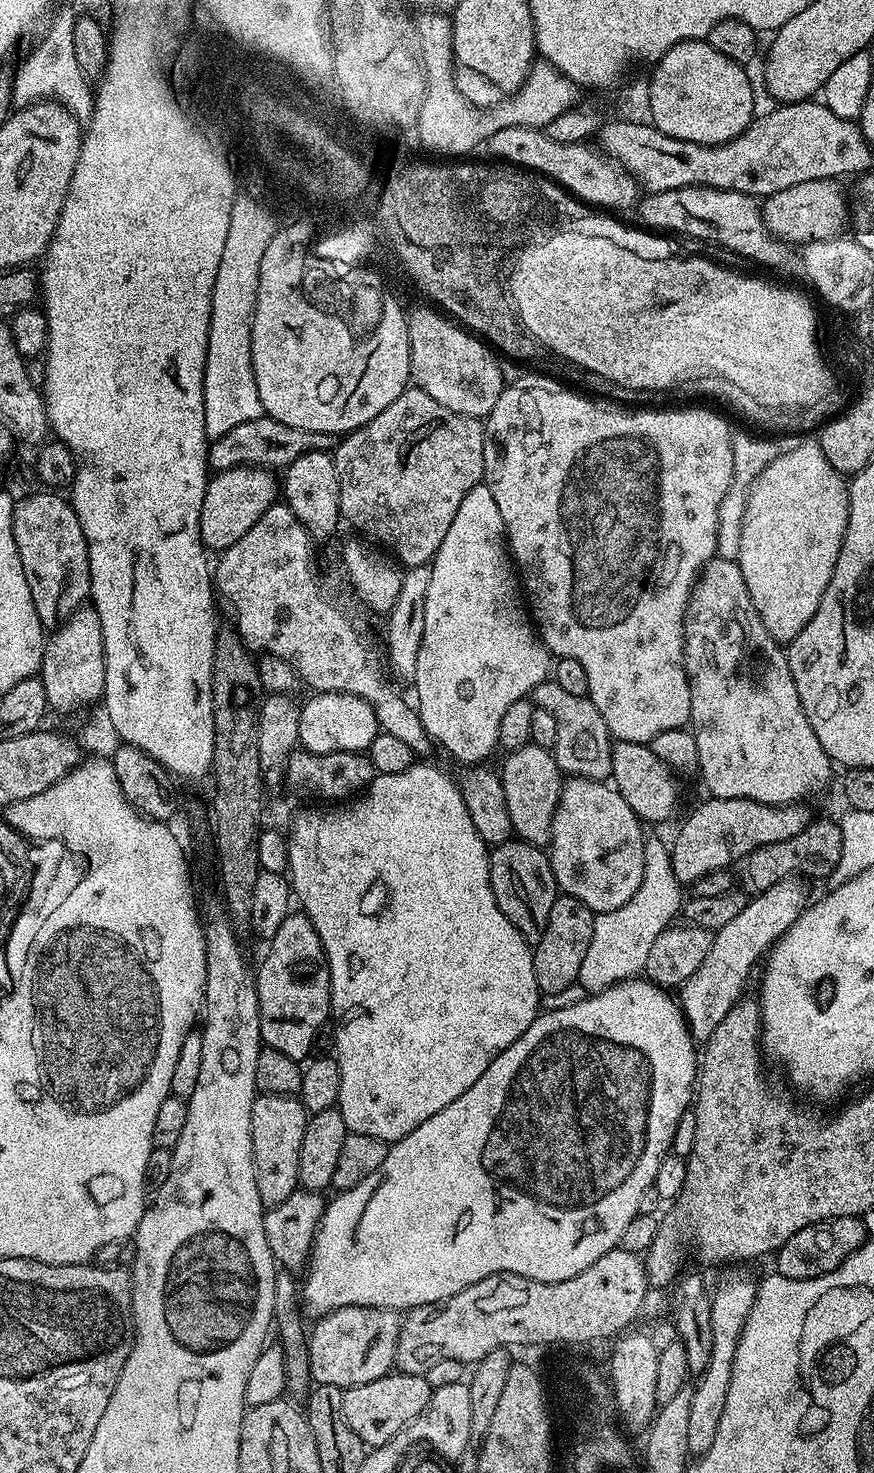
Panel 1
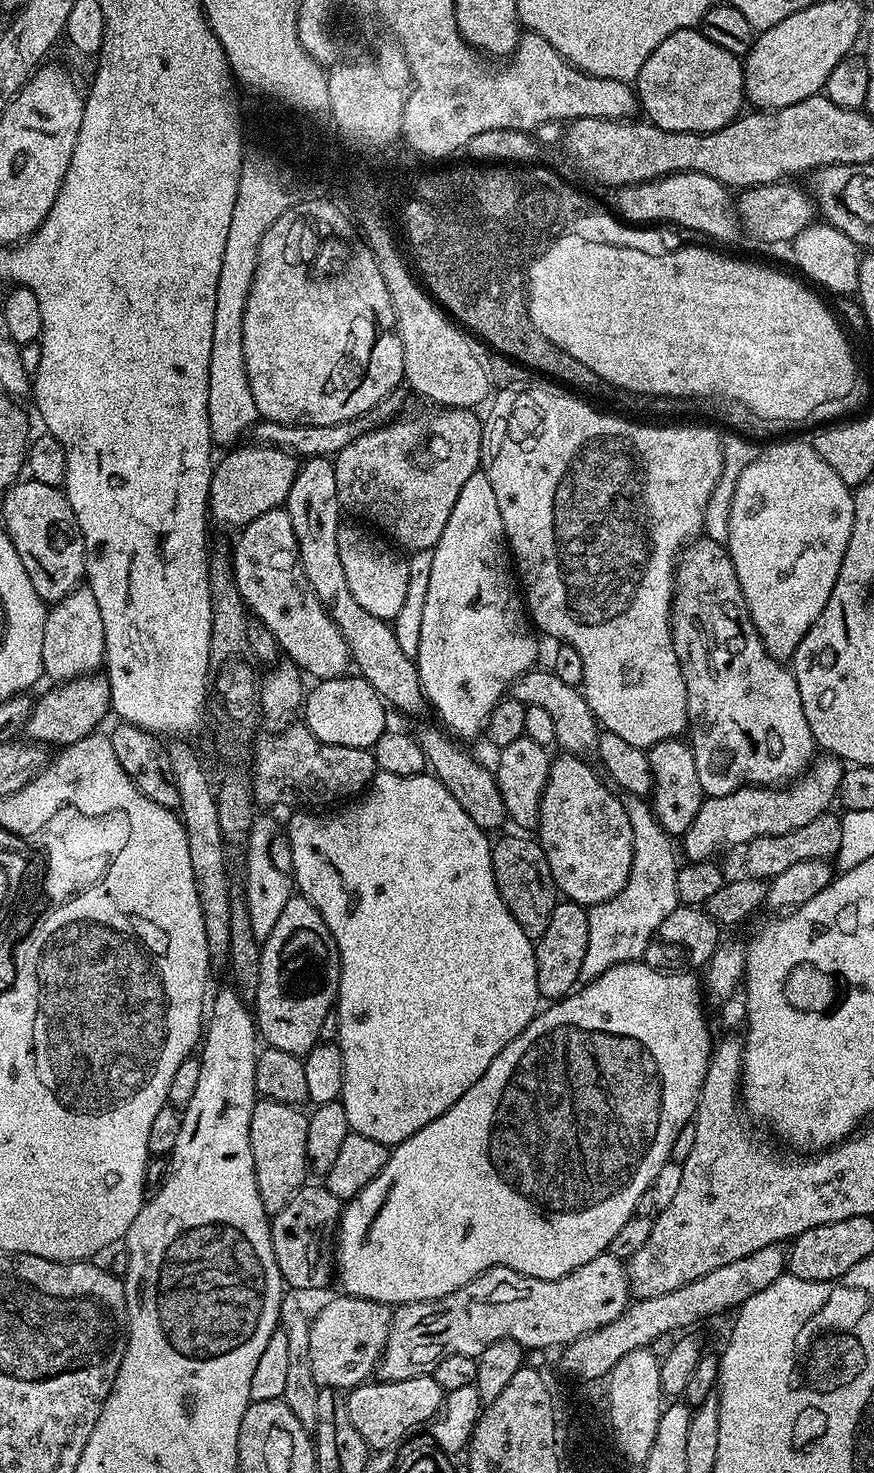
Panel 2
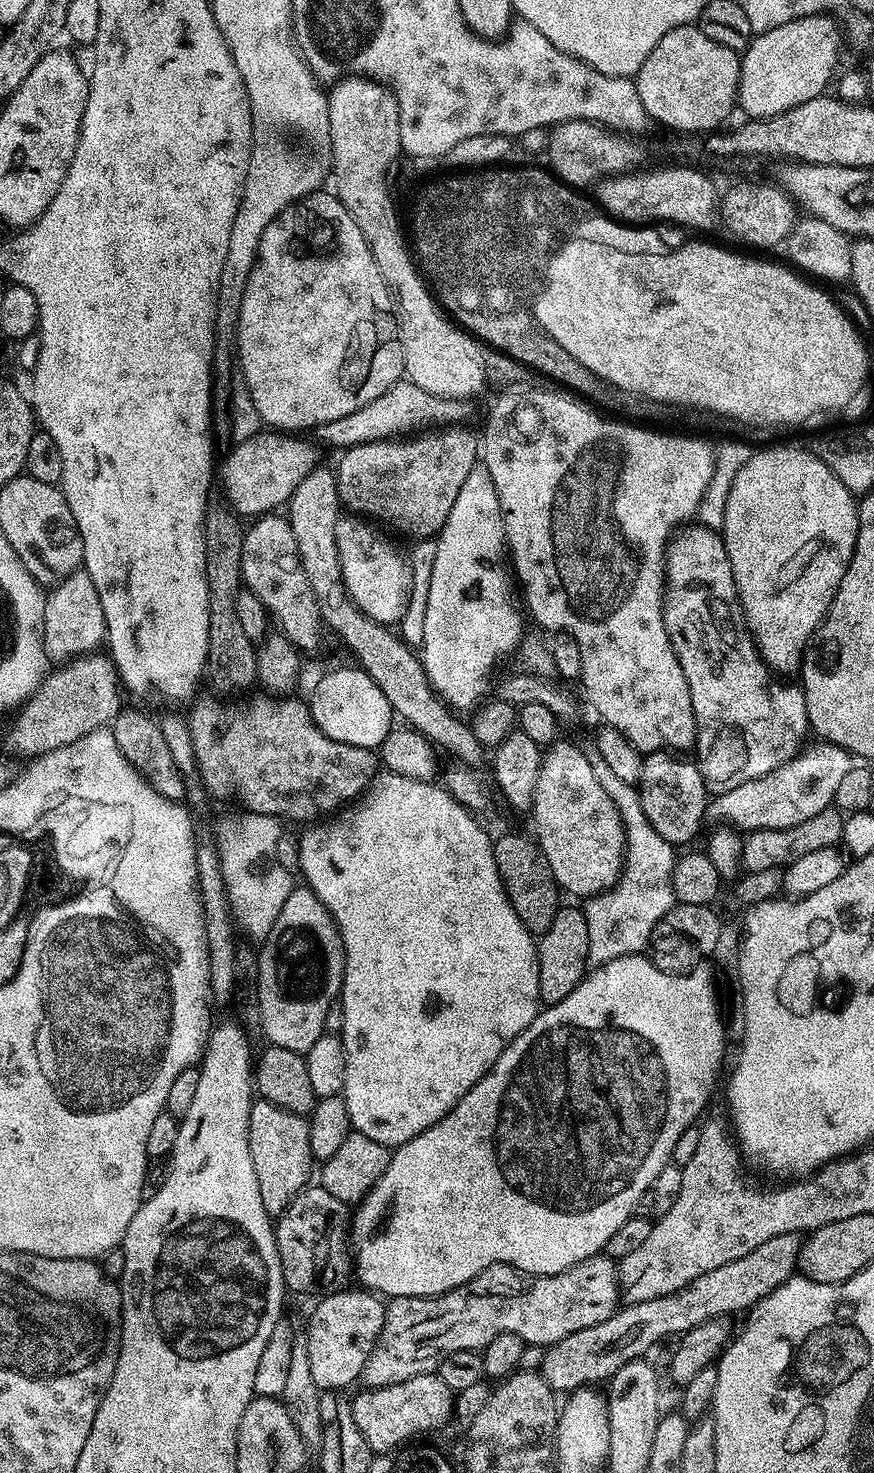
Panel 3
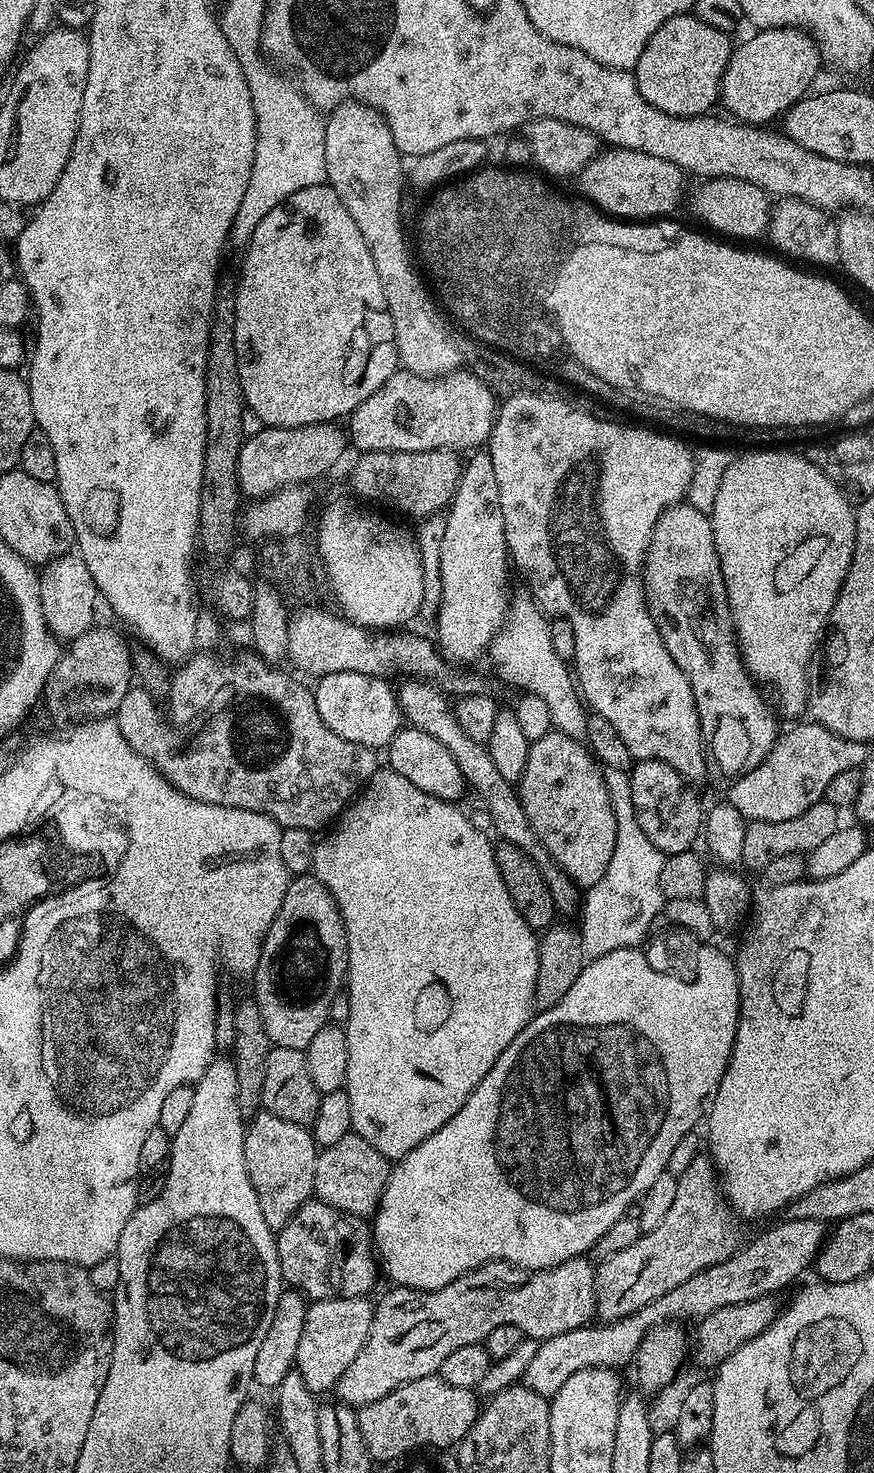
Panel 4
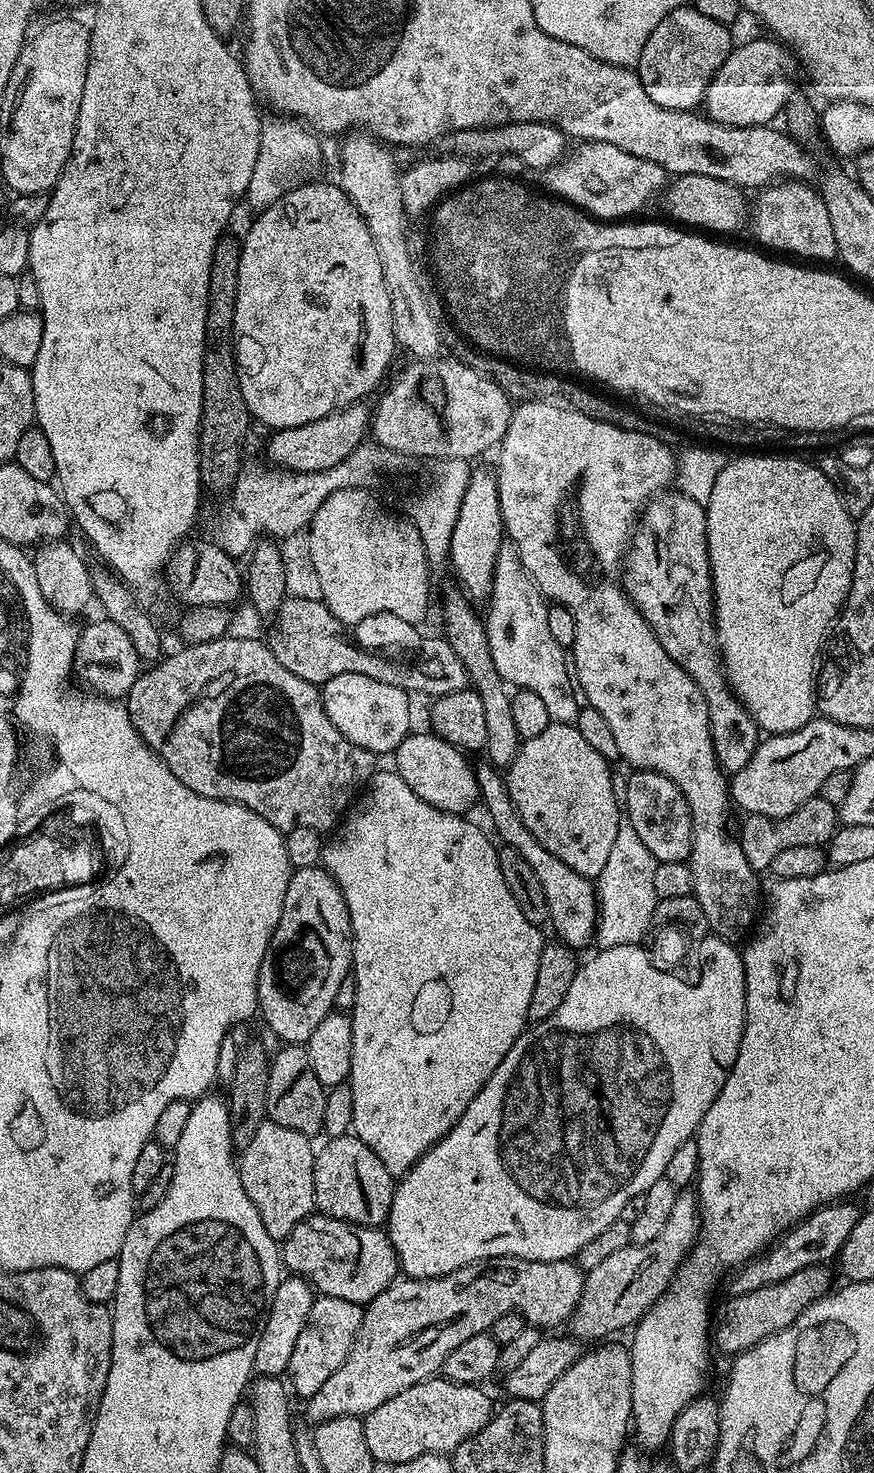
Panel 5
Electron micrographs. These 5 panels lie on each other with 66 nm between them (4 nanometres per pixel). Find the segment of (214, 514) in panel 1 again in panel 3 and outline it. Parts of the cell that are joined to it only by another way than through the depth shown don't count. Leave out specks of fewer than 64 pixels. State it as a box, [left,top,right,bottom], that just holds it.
[224,430,321,518]

